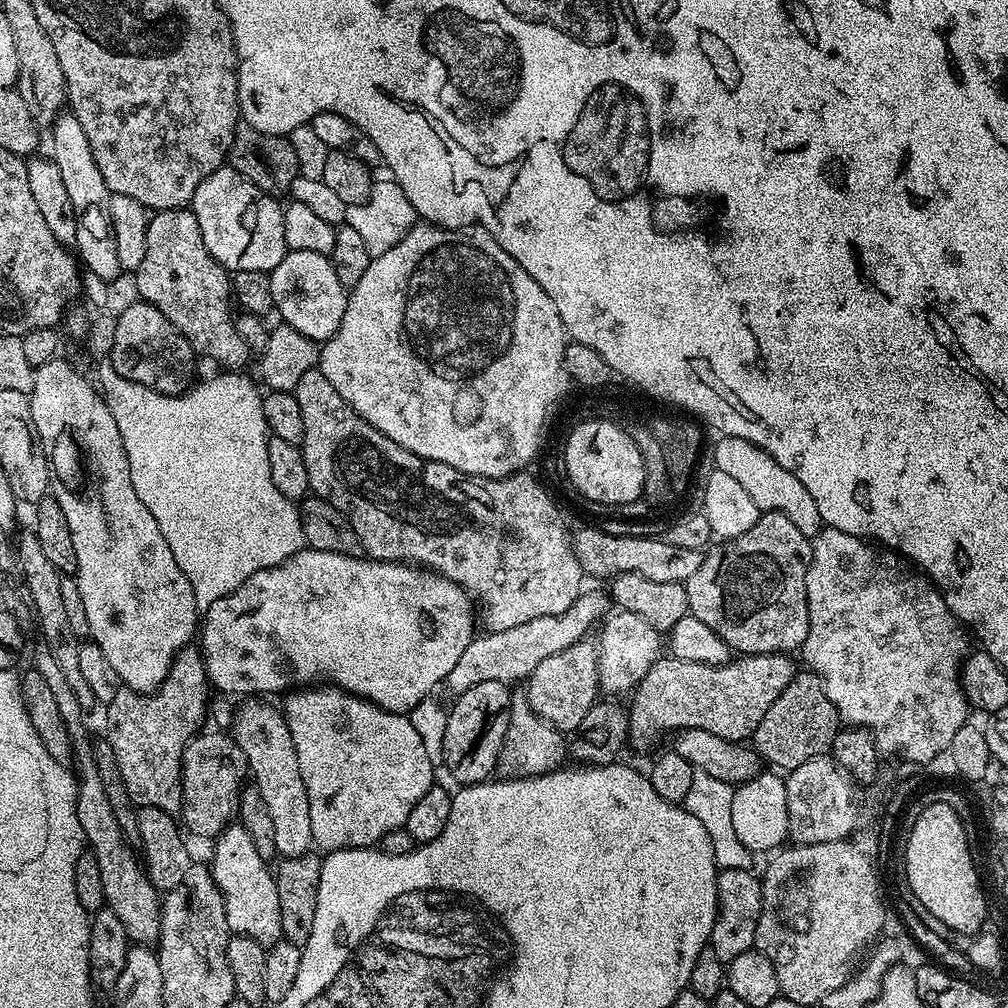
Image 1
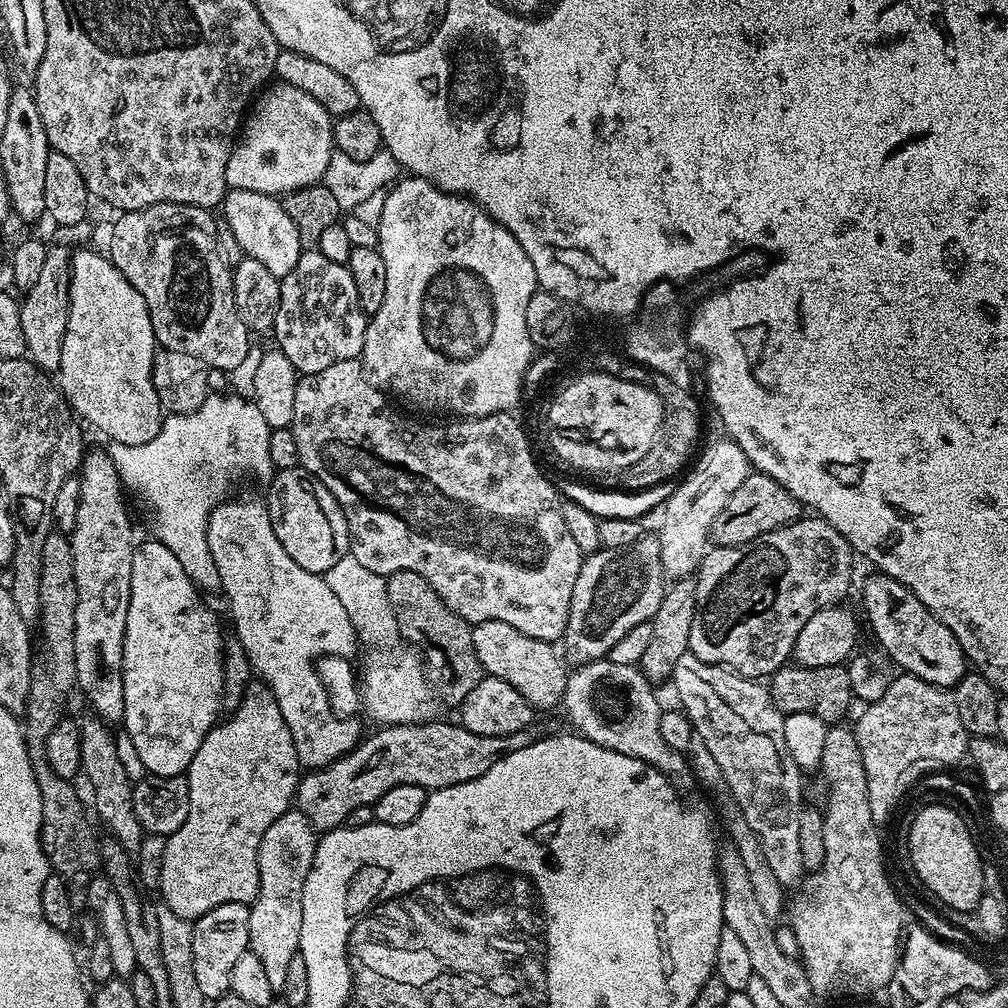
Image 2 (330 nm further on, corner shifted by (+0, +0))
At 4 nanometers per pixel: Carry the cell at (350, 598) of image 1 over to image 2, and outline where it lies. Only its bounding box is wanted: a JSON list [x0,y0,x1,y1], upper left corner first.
[122,538,226,776]

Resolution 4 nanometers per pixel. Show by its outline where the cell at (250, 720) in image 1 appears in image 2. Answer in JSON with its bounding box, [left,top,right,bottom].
[250,810,318,990]

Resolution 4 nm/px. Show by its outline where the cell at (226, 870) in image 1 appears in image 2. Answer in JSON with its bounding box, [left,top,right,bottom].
[158,684,302,922]

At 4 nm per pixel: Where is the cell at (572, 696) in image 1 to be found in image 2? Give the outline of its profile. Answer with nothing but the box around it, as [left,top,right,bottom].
[562,535,666,665]

